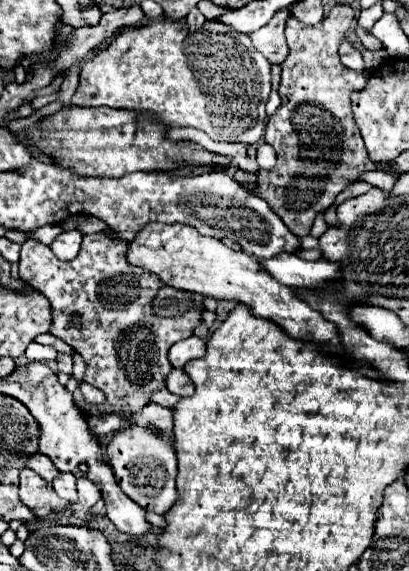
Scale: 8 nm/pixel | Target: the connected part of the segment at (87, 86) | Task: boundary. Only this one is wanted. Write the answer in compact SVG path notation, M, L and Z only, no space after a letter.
M161 19L161 21L151 21L143 27L133 27L133 29L125 29L123 33L119 33L111 45L103 51L99 51L93 59L83 63L81 75L79 75L79 87L73 95L73 105L77 107L101 107L101 105L113 105L113 107L121 107L121 109L131 109L137 113L153 113L157 115L157 121L167 125L167 127L195 127L205 131L213 141L229 141L229 143L245 143L245 145L255 145L259 143L259 139L265 133L265 103L269 99L271 93L271 65L267 59L263 59L263 55L259 51L255 51L249 35L243 35L227 25L221 25L217 21L205 21L201 27L191 29L187 23L183 21L169 21L169 19Z

